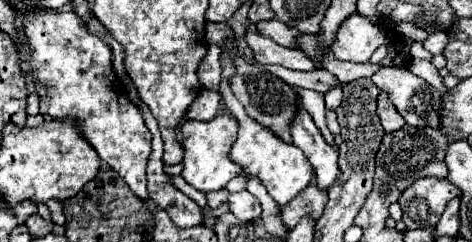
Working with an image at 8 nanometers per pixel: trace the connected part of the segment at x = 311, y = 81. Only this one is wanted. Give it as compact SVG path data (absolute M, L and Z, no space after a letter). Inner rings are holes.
M266 66L266 70L290 86L310 88L320 94L326 94L330 88L334 88L334 84L340 84L336 80L336 76L330 74L328 70L326 72L314 72L314 70L312 72L296 72L296 70L286 70L282 66Z

